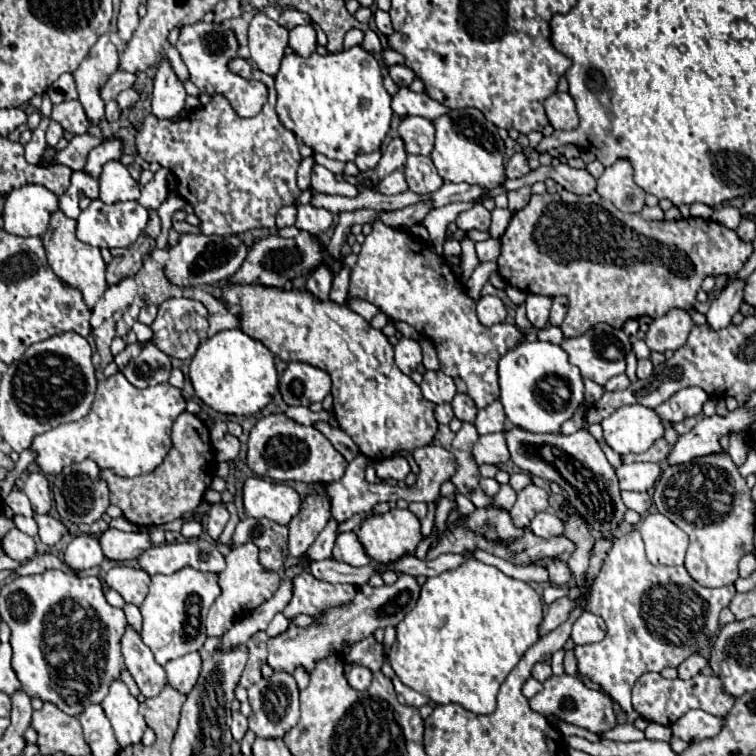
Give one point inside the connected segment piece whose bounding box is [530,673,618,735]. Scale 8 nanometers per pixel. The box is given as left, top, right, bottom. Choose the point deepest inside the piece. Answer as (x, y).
(566, 697)

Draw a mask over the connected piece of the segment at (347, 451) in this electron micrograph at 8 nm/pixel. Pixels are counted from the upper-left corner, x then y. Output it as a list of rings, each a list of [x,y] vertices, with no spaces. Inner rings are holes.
[[[318,421],[318,423],[314,423],[314,427],[334,445],[334,449],[336,449],[338,453],[342,453],[342,455],[346,457],[346,461],[352,461],[352,459],[360,453],[358,447],[356,447],[356,443],[354,443],[342,429],[330,427],[326,421]]]

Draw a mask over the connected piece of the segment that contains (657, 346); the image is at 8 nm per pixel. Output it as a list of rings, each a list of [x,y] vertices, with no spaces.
[[[670,309],[664,317],[654,319],[650,323],[650,329],[646,333],[646,345],[650,347],[650,351],[676,351],[680,349],[686,339],[690,329],[694,327],[694,321],[690,317],[690,313],[686,309]]]

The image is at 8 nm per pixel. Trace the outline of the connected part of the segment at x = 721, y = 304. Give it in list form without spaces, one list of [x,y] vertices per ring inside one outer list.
[[[730,279],[720,295],[710,301],[710,311],[706,313],[706,317],[712,329],[726,327],[732,315],[740,309],[740,305],[744,303],[744,283],[744,279]]]

